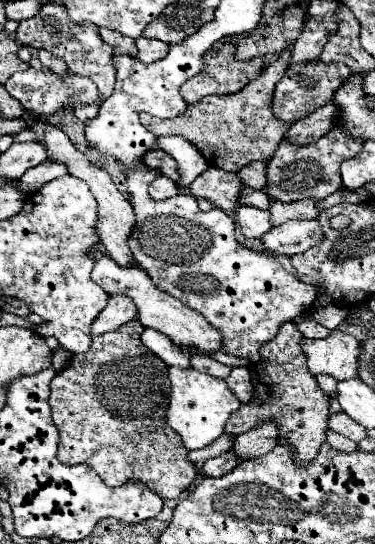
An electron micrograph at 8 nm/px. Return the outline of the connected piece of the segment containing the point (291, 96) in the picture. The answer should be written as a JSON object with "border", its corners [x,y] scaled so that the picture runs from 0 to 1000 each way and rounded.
{"border":[[[851,108],[829,116],[787,116],[787,123],[771,123],[755,138],[755,145],[733,160],[728,175],[728,211],[749,222],[787,226],[792,219],[813,219],[840,200],[861,197],[877,182],[888,182],[893,167],[936,142],[936,131],[920,116],[851,116]]]}

